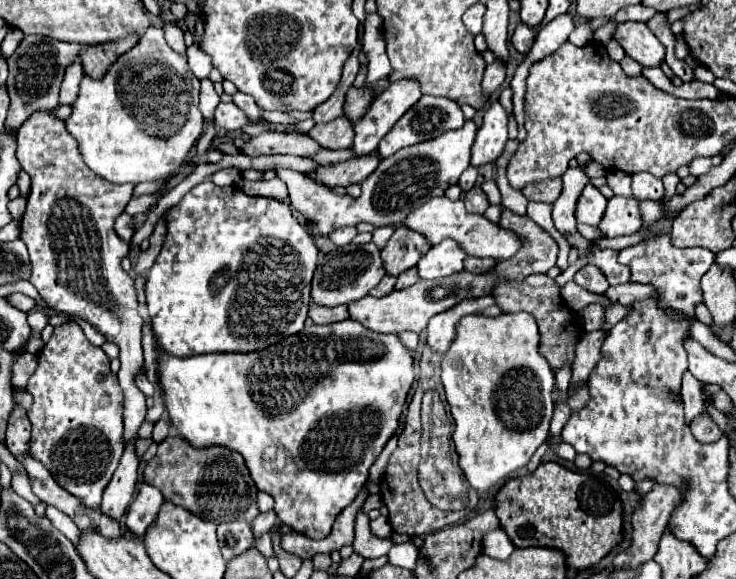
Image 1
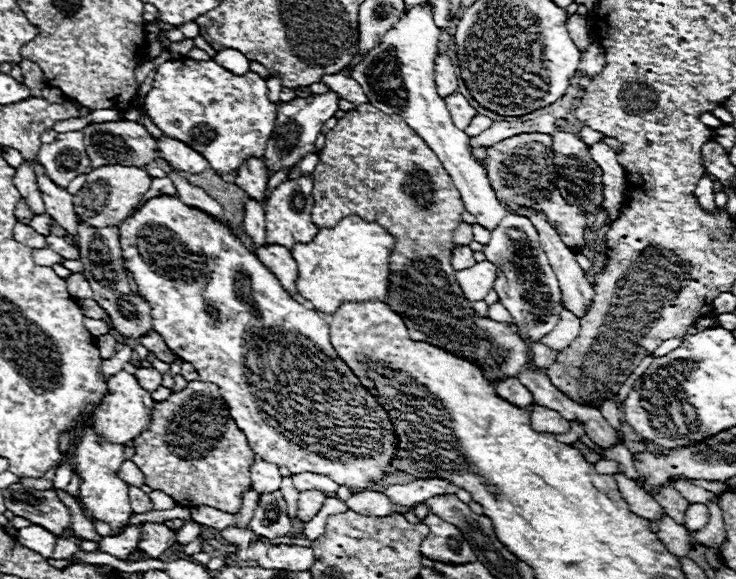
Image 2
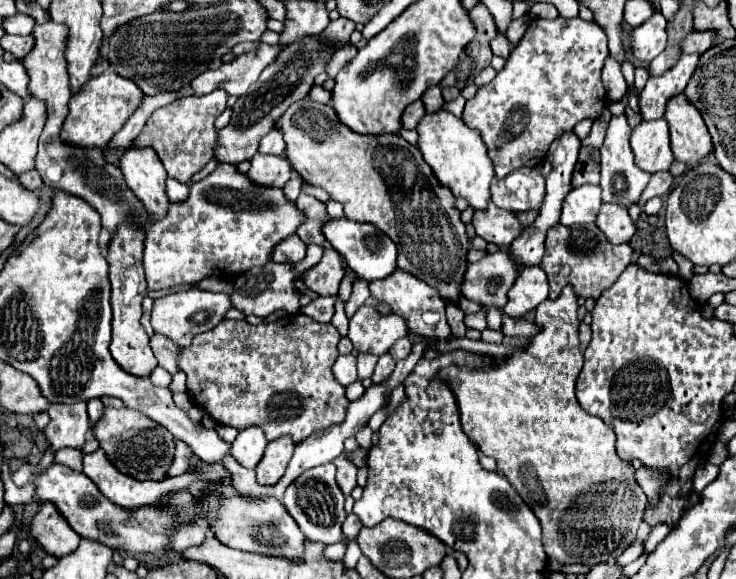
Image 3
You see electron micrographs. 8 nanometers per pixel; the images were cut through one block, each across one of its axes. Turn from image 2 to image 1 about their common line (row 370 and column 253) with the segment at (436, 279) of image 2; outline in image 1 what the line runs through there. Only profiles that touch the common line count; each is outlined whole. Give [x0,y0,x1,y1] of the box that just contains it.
[144,436,258,524]

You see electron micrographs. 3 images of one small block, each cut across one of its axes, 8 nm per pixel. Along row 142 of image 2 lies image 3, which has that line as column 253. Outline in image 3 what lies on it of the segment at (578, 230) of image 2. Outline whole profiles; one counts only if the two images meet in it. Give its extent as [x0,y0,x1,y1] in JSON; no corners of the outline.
[198,480,306,558]

